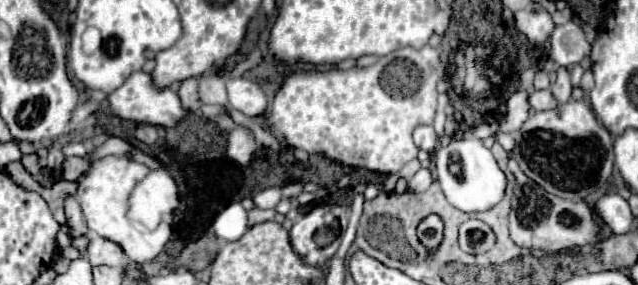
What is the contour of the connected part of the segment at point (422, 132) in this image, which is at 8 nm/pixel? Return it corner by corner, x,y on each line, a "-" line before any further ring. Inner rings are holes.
422,125
414,131
414,141
416,145
422,149
422,151
430,151
434,145
436,145
436,133
434,133
434,127
428,127
428,125

